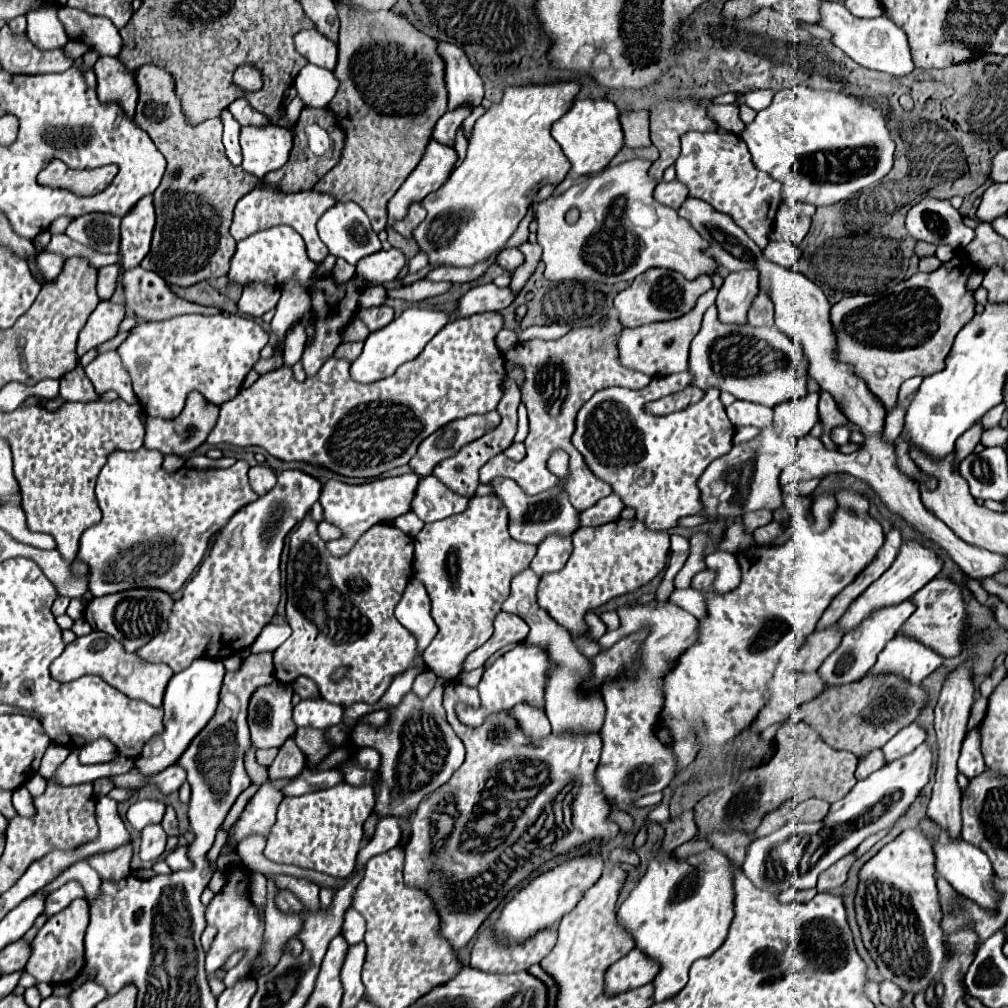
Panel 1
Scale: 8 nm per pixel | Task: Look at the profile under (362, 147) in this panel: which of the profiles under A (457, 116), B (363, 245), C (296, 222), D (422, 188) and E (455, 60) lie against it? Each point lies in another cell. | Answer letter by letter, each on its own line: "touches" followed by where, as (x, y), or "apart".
A: touches (436, 122)
B: touches (363, 212)
C: touches (325, 193)
D: touches (403, 183)
E: touches (443, 72)

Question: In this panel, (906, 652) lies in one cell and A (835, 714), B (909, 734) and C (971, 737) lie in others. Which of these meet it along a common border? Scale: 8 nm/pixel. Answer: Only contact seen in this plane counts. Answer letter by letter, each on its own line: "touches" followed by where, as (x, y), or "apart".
A: touches (897, 676)
B: apart
C: apart

